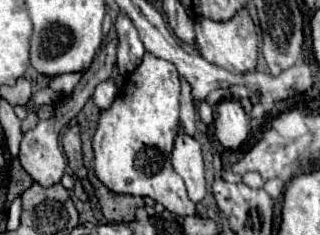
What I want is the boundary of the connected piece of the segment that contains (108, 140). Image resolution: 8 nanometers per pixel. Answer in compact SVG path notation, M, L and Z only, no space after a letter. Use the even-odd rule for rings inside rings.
M145 52L143 62L125 78L111 108L103 110L93 136L95 172L99 180L117 194L151 196L167 210L189 216L197 214L189 200L185 182L171 166L173 134L179 118L179 74L173 62Z

